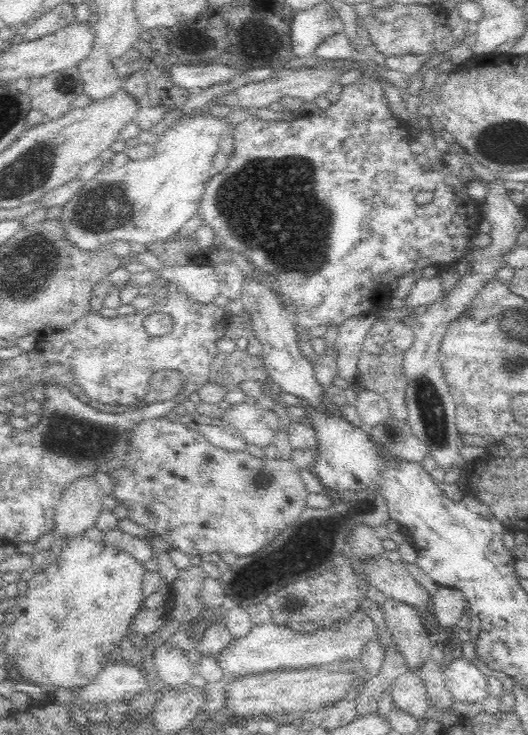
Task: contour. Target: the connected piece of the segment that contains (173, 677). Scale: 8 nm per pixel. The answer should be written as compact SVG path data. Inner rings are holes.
M167 641L156 647L155 652L153 663L156 664L156 676L167 688L189 684L195 672L186 652Z

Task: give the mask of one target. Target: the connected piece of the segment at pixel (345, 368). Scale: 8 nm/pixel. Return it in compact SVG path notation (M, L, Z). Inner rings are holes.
M375 312L357 315L348 318L338 328L338 336L335 341L338 378L348 382L353 381L358 354L376 320Z

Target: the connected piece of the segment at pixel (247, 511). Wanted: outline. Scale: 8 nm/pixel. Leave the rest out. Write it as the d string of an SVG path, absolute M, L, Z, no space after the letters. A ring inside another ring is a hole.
M146 420L134 427L130 448L121 469L113 474L112 496L130 510L129 519L161 536L174 548L188 556L201 558L206 554L234 554L235 558L254 556L268 548L276 537L295 525L309 507L306 502L310 487L300 476L291 459L258 458L248 451L228 452L208 443L204 436L180 421Z

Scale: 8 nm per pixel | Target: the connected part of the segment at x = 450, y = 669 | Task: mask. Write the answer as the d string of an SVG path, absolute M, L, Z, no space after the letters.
M460 656L458 659L452 660L450 664L445 665L442 669L446 679L446 688L452 693L455 702L464 702L467 704L479 702L484 704L485 699L491 697L485 670L478 663L468 661L466 658Z

